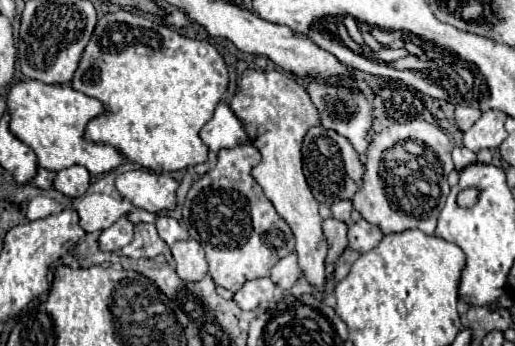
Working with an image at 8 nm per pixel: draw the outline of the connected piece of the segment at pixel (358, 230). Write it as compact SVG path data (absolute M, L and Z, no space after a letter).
M359 219L355 225L349 227L349 247L359 251L359 253L365 253L365 251L371 251L379 245L379 241L383 239L383 233L377 225L371 225L367 223L365 219Z

